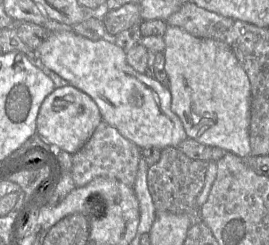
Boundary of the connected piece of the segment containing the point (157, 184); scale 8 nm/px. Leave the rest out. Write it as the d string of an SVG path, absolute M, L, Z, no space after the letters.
M166 147L161 152L160 160L149 166L148 189L157 212L186 214L191 224L201 221L197 197L203 189L209 162L194 160L186 156L177 147Z

